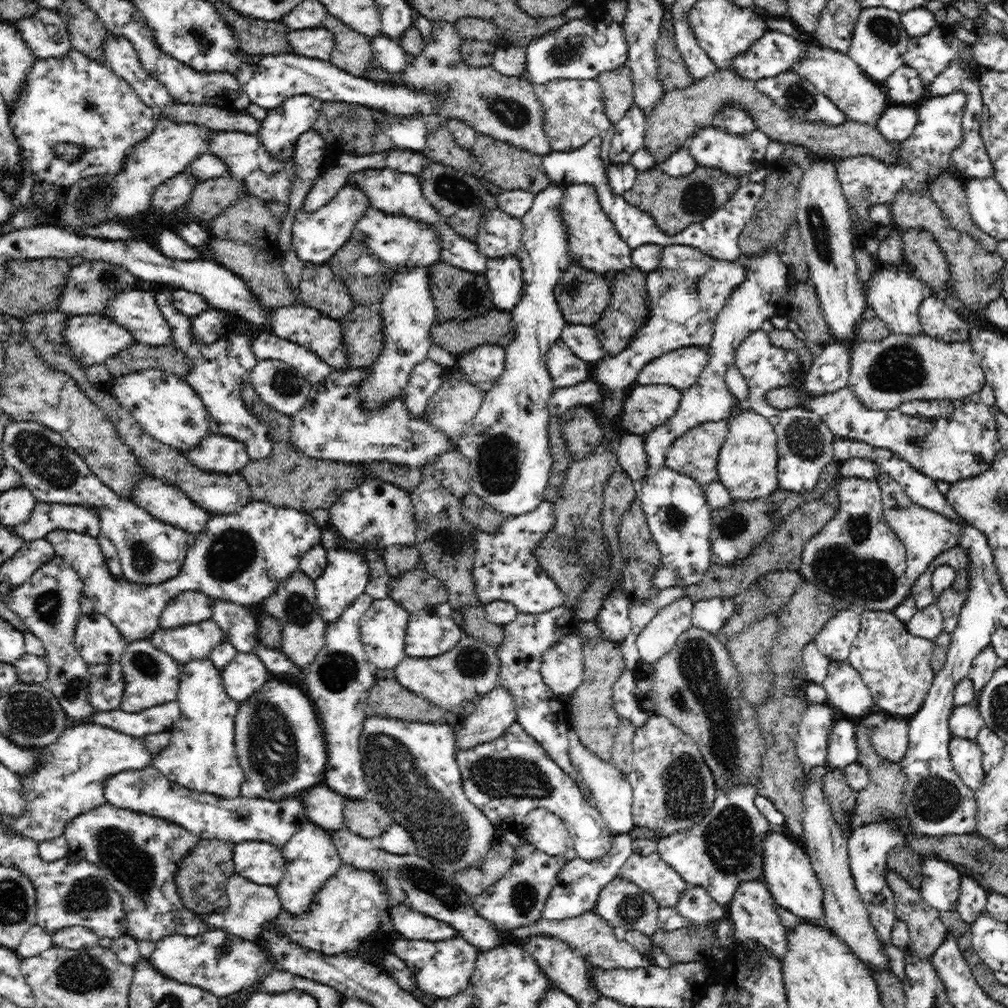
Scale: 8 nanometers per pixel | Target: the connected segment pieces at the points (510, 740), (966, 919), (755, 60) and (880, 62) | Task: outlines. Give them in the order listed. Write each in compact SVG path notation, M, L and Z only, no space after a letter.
M514 722L506 734L469 749L457 748L455 759L460 769L466 798L482 811L496 828L512 831L529 812L545 808L558 815L566 825L578 859L594 863L610 851L614 832L608 828L599 810L586 800L572 780L520 725Z
M961 876L957 913L964 925L972 925L980 917L980 914L986 911L987 896L988 892L976 881L970 877Z
M769 30L750 50L732 60L731 70L751 81L786 72L806 56L806 44L782 32Z
M868 7L860 12L847 54L863 73L879 83L905 64L903 54L909 45L909 34L901 24L901 15L886 7Z

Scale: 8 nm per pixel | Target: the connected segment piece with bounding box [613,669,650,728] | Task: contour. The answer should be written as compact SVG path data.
M624 669L613 686L613 705L620 717L630 720L638 728L646 722L650 713L640 706L636 686L634 671Z

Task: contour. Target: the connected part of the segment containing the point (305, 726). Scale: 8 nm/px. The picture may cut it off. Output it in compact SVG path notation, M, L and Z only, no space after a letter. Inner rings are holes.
M274 676L239 704L234 746L245 774L239 794L246 798L299 799L302 792L325 780L328 753L321 722L304 687L289 679Z

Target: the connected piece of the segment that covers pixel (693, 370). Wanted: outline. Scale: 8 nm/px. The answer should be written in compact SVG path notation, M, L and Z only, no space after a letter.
M709 347L677 348L647 363L639 373L636 384L666 384L683 394L698 383L709 361Z

